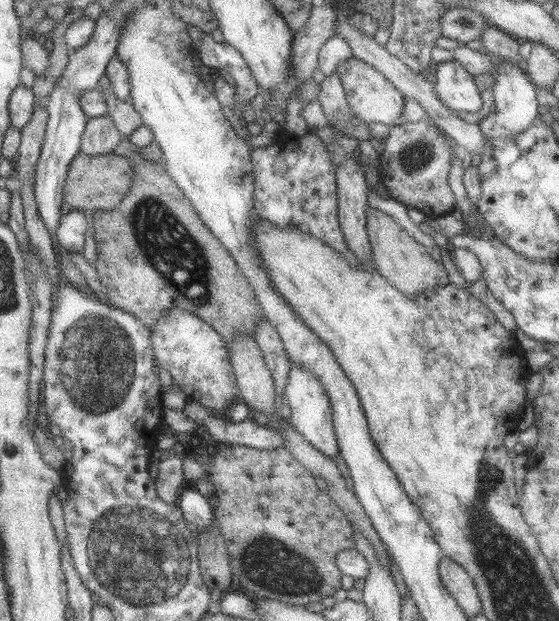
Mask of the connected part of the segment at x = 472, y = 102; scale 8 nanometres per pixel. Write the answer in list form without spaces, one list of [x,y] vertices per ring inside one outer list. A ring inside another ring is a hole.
[[[447,60],[440,64],[437,63],[437,83],[436,92],[441,101],[455,112],[464,112],[466,117],[473,118],[477,112],[481,113],[484,100],[481,97],[481,90],[475,83],[474,76],[469,73],[463,65],[455,60]]]

